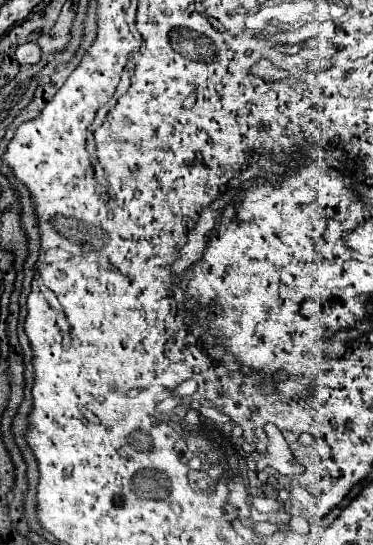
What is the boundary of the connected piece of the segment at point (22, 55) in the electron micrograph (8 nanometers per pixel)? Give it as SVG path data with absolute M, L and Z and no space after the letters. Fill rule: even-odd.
M24 43L16 49L16 61L20 65L26 63L38 63L40 61L40 47L36 43Z

